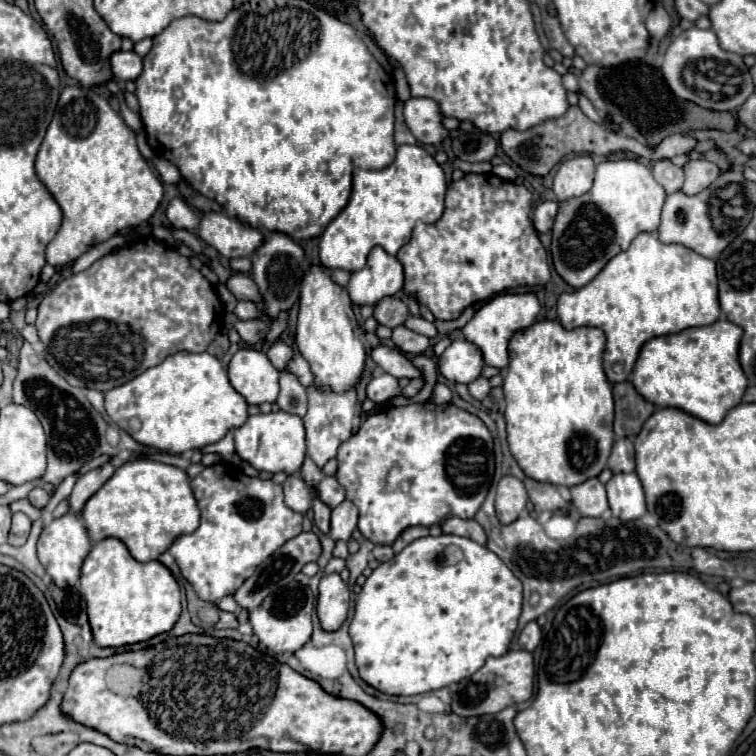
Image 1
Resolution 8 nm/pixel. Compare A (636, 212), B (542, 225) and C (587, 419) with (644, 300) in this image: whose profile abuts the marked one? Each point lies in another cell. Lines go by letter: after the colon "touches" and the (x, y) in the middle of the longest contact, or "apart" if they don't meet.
A: touches (612, 257)
B: apart
C: touches (603, 349)

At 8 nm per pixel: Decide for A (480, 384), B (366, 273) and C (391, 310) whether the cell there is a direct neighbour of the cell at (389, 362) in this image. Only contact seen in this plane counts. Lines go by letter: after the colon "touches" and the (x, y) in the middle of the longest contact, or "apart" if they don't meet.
A: apart
B: apart
C: apart

